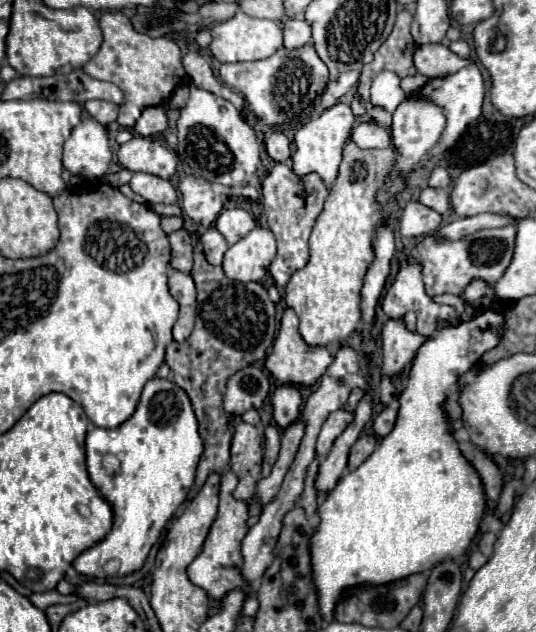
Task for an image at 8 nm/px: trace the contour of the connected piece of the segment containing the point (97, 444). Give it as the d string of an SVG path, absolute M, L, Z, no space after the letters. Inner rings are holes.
M152 379L146 383L134 415L128 421L124 421L120 427L92 429L86 435L88 473L90 473L92 483L100 491L100 495L110 503L112 513L114 513L114 525L110 533L98 545L90 547L80 557L76 557L74 569L80 575L95 578L101 578L102 575L124 577L124 575L138 571L148 559L152 545L160 539L166 523L184 505L188 491L194 485L194 475L196 475L200 453L202 453L202 439L198 435L198 423L192 413L188 395L176 383L166 381L166 379Z

